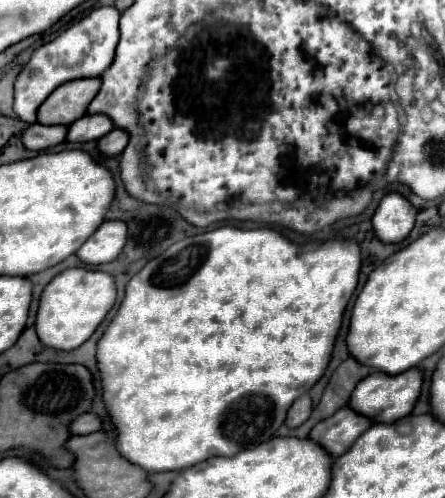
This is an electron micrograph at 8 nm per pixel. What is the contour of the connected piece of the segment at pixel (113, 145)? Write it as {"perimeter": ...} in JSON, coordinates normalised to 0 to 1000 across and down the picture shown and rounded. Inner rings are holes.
{"perimeter":[[[252,259],[238,275],[220,279],[216,299],[238,315],[261,315],[261,311],[270,311],[279,303],[283,291],[288,291],[288,267]]]}

